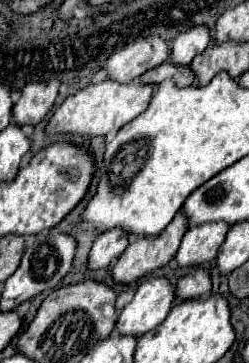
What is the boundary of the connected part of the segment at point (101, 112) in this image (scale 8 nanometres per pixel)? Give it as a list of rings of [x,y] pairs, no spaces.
[[[102,81],[96,85],[88,85],[80,89],[78,93],[70,95],[50,117],[46,125],[46,135],[78,135],[78,137],[106,137],[108,133],[116,133],[126,123],[130,123],[134,117],[138,117],[148,101],[152,97],[152,87],[138,85],[138,81],[132,81],[130,85],[114,83],[114,81]]]

